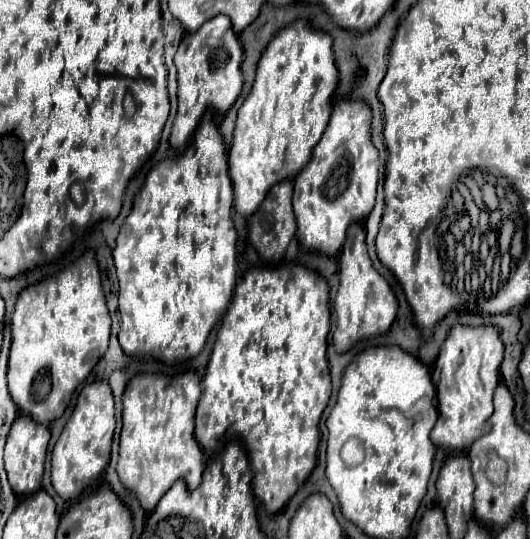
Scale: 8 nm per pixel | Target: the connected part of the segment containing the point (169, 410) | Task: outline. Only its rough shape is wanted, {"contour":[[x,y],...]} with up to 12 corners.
{"contour":[[137,374],[117,472],[149,512],[201,482],[201,378]]}

